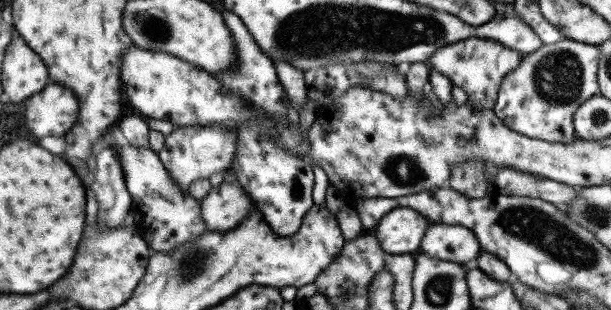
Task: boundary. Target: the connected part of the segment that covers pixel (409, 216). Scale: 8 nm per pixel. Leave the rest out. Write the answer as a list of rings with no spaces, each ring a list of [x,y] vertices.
[[[398,207],[386,213],[374,227],[374,237],[386,253],[412,253],[418,249],[428,221],[414,209]]]

